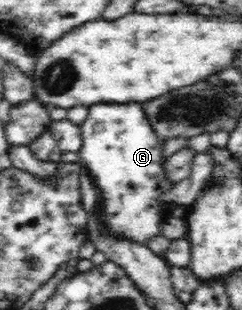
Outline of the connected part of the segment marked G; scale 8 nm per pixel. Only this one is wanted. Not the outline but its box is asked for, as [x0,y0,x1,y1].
[78,102,176,246]

